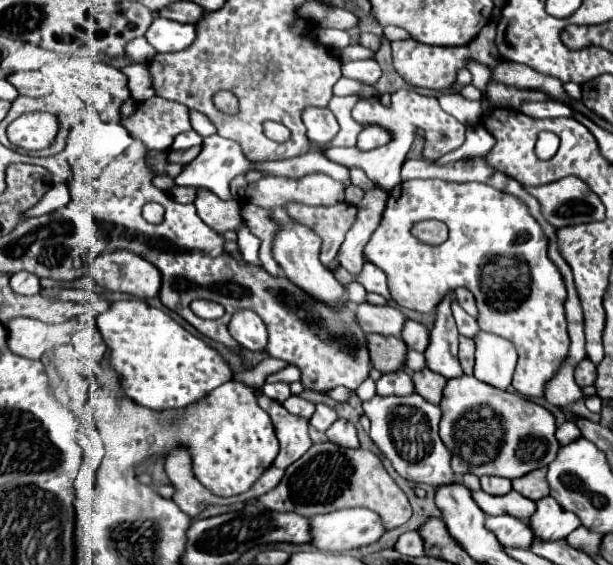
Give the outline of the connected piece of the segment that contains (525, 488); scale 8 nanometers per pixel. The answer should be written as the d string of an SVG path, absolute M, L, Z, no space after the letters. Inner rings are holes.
M536 469L532 473L526 473L518 479L512 479L512 489L520 495L538 501L548 495L548 483L546 483L546 469Z

